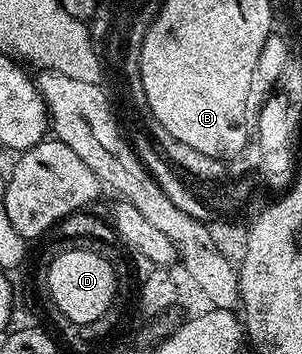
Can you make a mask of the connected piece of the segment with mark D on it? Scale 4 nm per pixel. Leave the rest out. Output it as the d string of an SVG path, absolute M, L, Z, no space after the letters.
M87 250L67 251L48 262L46 270L48 270L46 279L50 298L71 322L79 325L94 322L96 318L101 318L117 299L115 270L101 254L94 254Z

